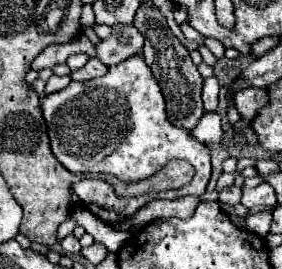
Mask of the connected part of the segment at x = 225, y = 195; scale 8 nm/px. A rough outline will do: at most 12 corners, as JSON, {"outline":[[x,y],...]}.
{"outline":[[236,185],[224,187],[218,193],[222,203],[240,203],[240,189]]}

